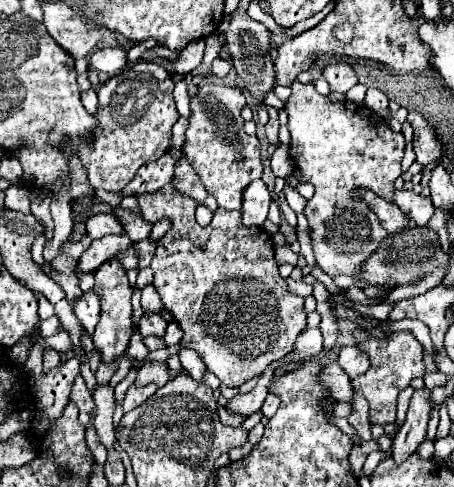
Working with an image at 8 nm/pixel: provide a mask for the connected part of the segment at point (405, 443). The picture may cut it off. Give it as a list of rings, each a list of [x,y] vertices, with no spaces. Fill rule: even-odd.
[[[428,388],[416,390],[414,396],[410,398],[410,408],[408,408],[408,414],[406,414],[406,422],[392,442],[390,456],[396,464],[402,464],[412,452],[416,452],[418,444],[426,438],[426,426],[428,426],[428,420],[430,420],[428,398],[430,398]]]

